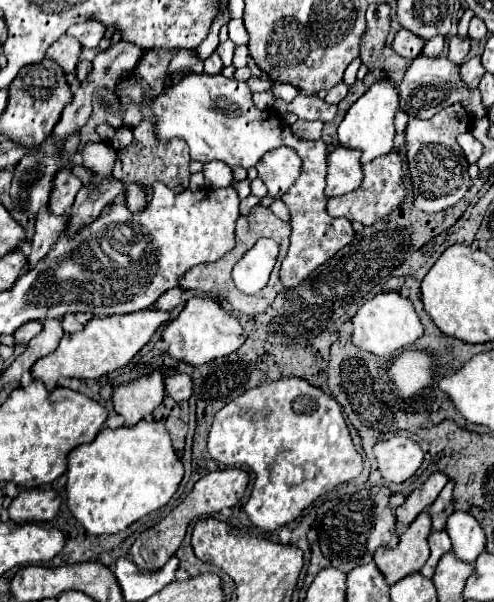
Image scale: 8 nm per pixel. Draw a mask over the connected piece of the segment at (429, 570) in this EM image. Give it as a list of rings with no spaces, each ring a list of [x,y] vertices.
[[[433,530],[433,532],[429,534],[429,546],[431,546],[431,556],[429,556],[427,564],[421,568],[421,574],[423,574],[425,578],[431,578],[431,576],[435,574],[435,566],[437,566],[437,562],[441,560],[441,556],[451,550],[449,534],[447,534],[445,530],[441,530],[441,532],[435,532],[435,530]]]

